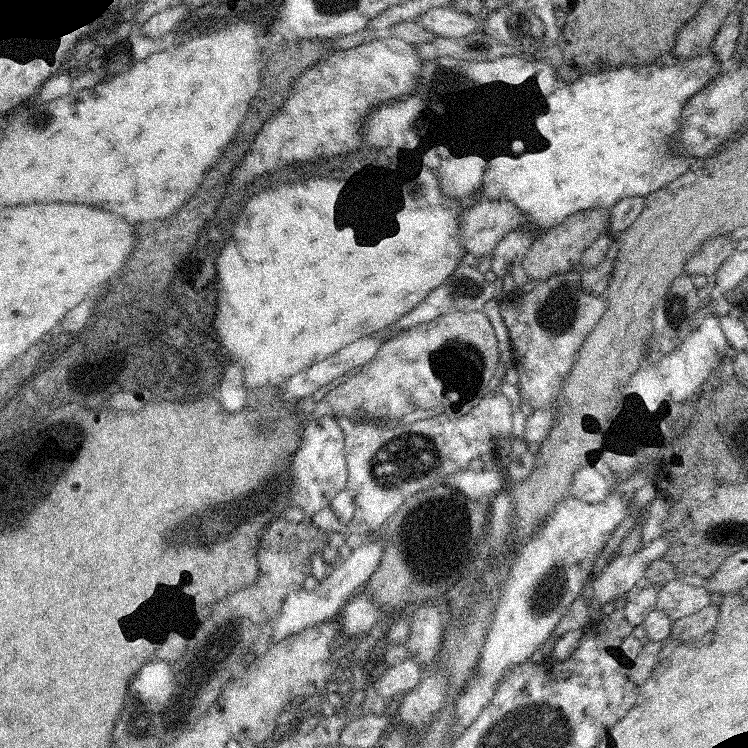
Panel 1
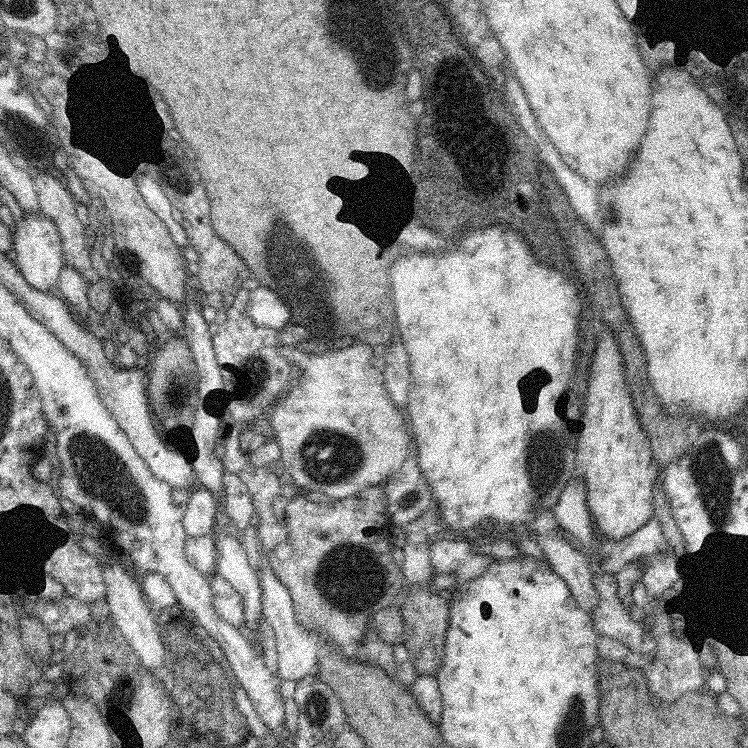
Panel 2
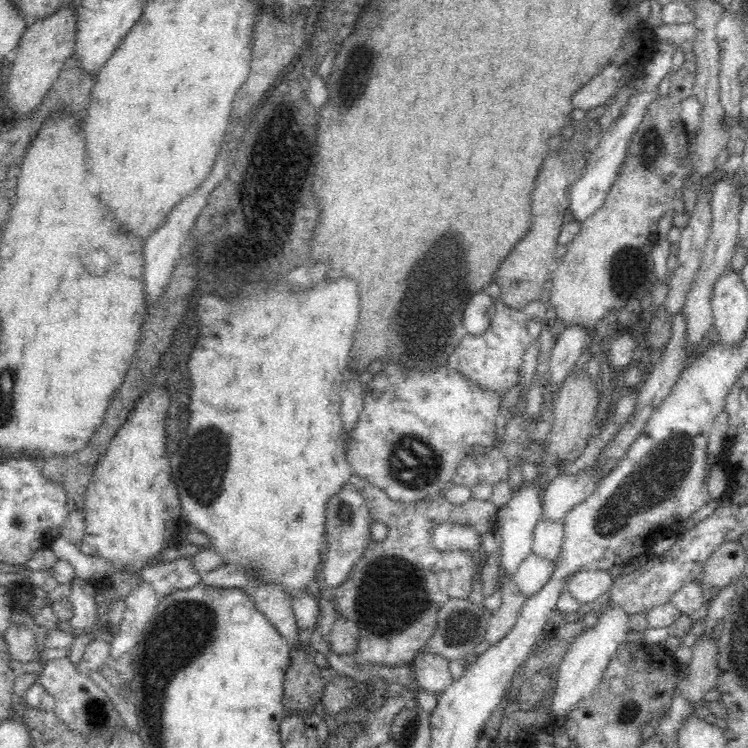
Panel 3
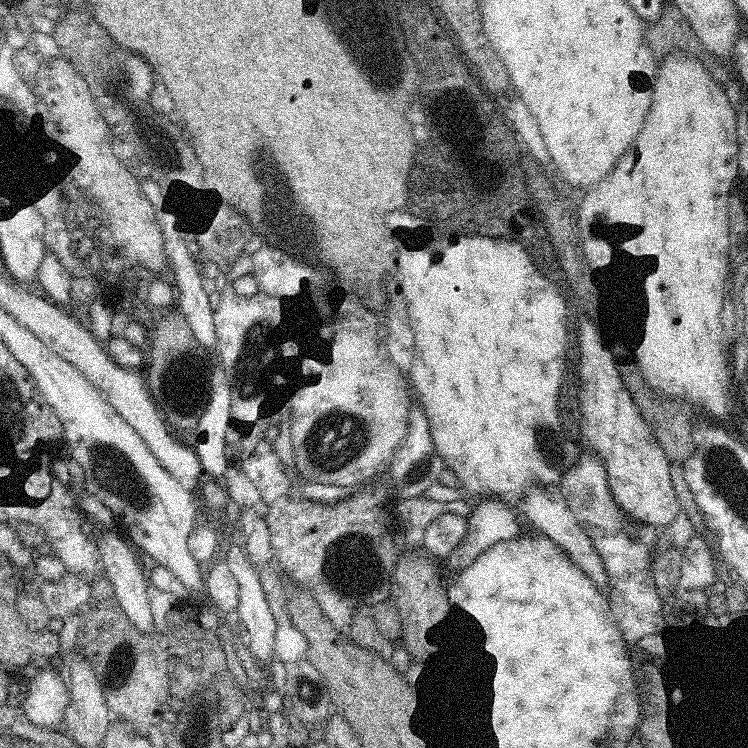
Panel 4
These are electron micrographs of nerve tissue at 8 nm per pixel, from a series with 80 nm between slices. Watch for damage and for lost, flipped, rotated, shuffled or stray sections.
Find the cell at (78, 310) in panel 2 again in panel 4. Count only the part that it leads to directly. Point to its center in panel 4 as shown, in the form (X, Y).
(53, 277)

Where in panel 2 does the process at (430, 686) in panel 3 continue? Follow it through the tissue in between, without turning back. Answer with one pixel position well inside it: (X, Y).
(298, 653)

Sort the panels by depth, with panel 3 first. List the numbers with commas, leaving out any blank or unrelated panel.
3, 2, 4, 1

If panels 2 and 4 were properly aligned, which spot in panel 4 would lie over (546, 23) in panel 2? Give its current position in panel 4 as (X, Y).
(558, 55)

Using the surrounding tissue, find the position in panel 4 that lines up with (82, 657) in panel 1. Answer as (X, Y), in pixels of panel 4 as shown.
(182, 8)

